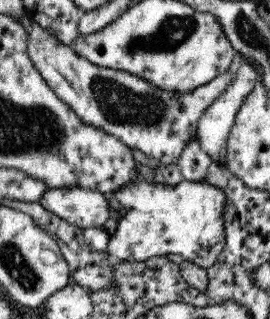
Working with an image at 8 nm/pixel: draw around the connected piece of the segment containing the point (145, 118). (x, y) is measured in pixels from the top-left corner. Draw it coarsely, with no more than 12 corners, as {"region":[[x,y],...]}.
{"region":[[28,16],[30,59],[86,124],[177,164],[247,62],[189,93],[79,58]]}

